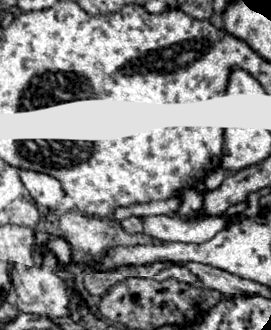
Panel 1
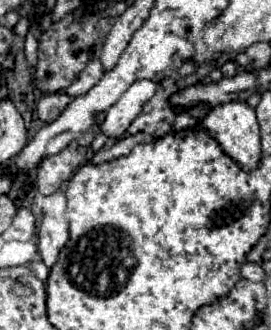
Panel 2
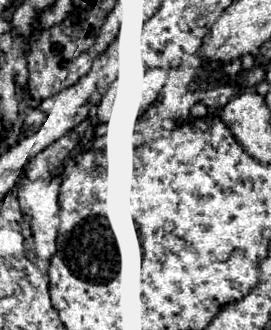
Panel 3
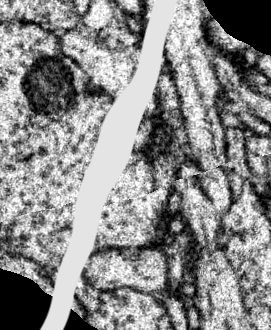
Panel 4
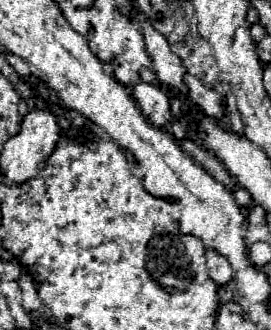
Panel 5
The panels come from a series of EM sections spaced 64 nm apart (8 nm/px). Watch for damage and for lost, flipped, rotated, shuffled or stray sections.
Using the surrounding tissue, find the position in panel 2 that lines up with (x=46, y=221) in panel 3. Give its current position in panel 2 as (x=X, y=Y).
(x=56, y=232)

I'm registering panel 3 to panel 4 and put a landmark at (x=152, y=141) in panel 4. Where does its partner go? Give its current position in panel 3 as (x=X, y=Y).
(x=97, y=155)

